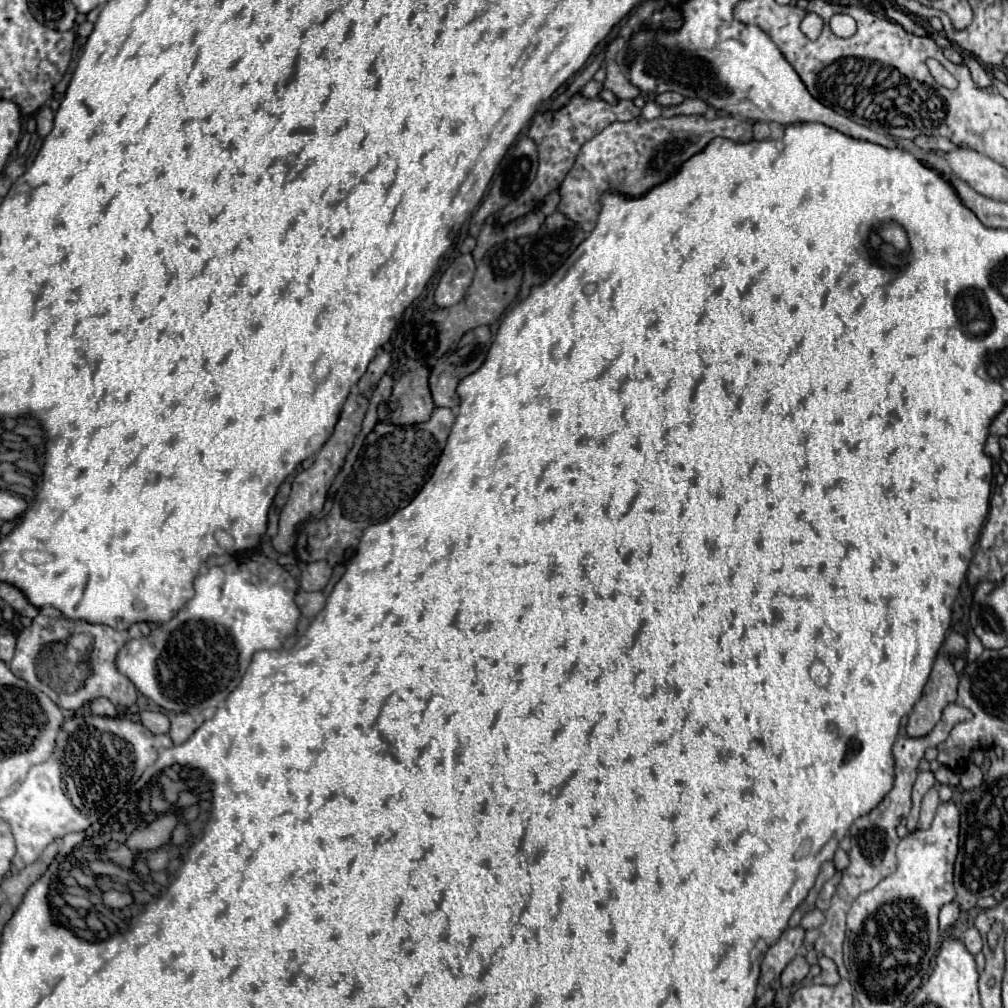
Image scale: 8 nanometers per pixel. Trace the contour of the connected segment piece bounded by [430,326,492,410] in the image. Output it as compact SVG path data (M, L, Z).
M488 326L474 328L466 332L458 344L458 348L450 354L444 354L430 372L430 390L436 406L446 406L456 410L458 396L456 384L480 368L490 348L492 336Z

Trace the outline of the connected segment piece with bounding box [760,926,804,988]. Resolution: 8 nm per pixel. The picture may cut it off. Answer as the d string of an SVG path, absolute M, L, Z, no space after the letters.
M788 928L790 932L784 932L780 940L768 948L762 960L762 974L760 974L760 986L764 988L778 988L780 974L786 968L786 964L798 954L804 942L804 928Z

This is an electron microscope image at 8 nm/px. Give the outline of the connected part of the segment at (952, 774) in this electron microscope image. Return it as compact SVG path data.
M940 766L940 768L934 772L934 776L938 778L940 784L950 784L950 786L954 786L954 782L960 782L958 772L952 770L952 768L948 768L948 766Z

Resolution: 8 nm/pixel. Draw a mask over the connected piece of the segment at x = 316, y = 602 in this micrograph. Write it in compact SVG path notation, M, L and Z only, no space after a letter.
M298 590L298 594L296 594L296 604L298 604L302 616L306 616L306 618L314 618L324 608L324 602L326 602L326 598L322 592Z

